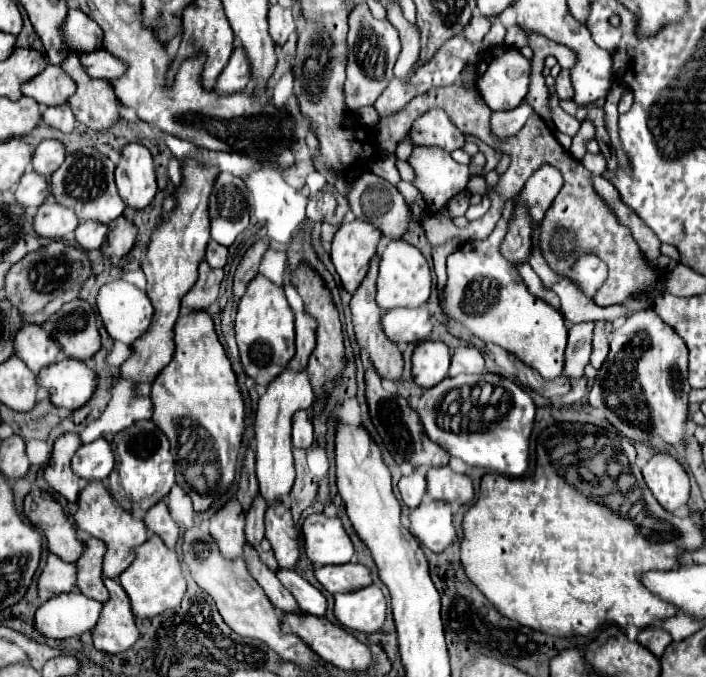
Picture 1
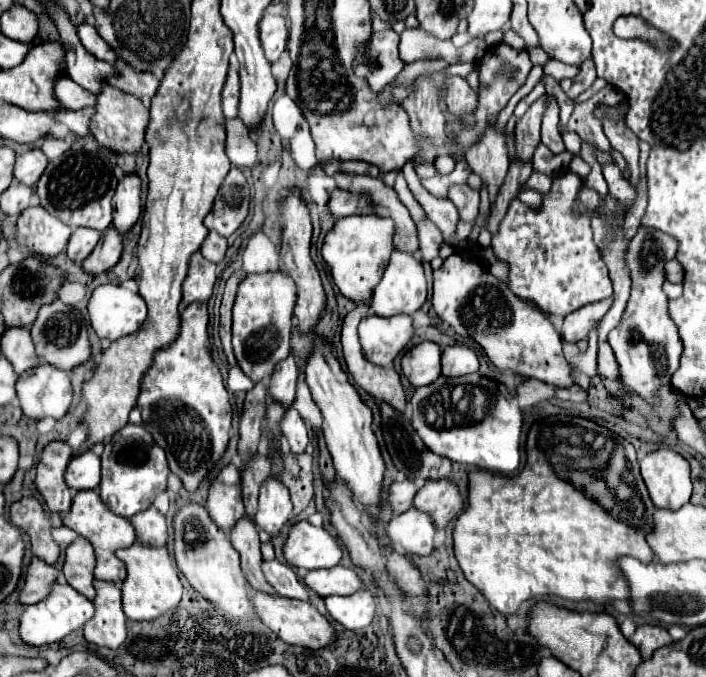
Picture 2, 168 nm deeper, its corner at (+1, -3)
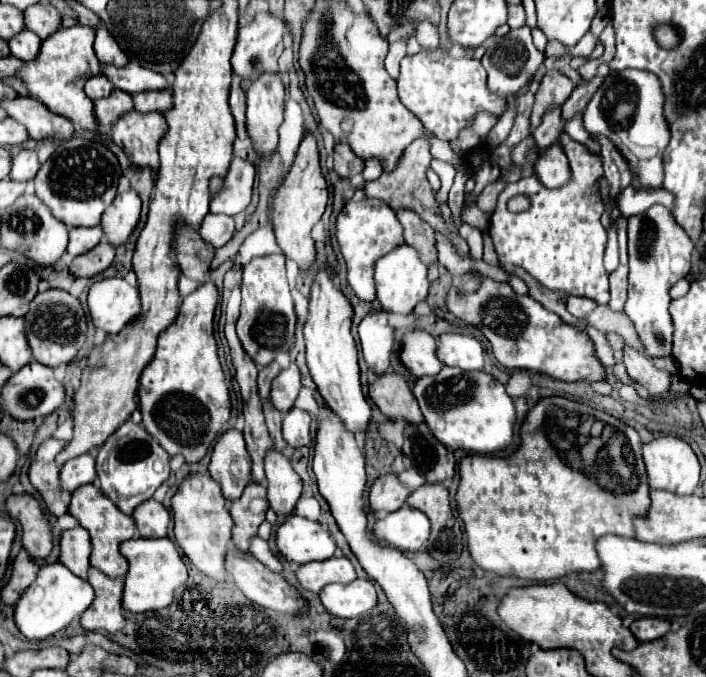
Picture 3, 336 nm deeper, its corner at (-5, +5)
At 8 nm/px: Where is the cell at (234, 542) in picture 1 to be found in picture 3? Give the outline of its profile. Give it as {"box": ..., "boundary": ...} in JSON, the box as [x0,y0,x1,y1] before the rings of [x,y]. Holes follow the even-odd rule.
{"box":[210,429,252,499],"boundary":[[[228,429],[220,435],[212,449],[210,475],[222,485],[226,499],[238,499],[244,487],[252,481],[250,475],[250,455],[242,431]]]}

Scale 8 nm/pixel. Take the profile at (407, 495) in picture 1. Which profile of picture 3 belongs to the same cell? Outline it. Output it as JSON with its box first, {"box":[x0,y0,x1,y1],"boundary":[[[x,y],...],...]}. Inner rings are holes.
{"box":[368,475,410,513],"boundary":[[[382,475],[374,481],[368,493],[368,503],[374,513],[392,513],[398,511],[404,503],[410,491],[398,481],[396,475]]]}

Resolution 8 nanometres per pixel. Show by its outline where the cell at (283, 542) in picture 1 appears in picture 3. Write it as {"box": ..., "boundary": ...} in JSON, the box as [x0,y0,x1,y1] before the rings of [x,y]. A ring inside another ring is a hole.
{"box":[266,449,302,515],"boundary":[[[276,449],[266,453],[268,503],[278,515],[292,515],[294,505],[302,493],[302,479],[292,469],[290,461]]]}

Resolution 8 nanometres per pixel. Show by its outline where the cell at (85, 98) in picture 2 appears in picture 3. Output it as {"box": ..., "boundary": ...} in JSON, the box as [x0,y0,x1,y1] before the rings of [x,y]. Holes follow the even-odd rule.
{"box":[84,73,114,101],"boundary":[[[102,73],[90,77],[90,79],[86,81],[86,87],[84,87],[86,95],[88,95],[92,101],[102,99],[102,97],[108,97],[108,95],[112,93],[112,89],[114,89],[114,85],[112,85],[110,79],[106,79],[106,75],[102,75]]]}

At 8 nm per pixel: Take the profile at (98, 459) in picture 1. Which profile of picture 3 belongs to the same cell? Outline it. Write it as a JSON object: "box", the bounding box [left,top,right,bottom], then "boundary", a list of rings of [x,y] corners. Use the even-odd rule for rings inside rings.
{"box":[60,455,96,493],"boundary":[[[80,455],[76,459],[70,459],[60,469],[60,487],[64,493],[72,493],[82,485],[94,483],[96,479],[96,463],[90,455]]]}

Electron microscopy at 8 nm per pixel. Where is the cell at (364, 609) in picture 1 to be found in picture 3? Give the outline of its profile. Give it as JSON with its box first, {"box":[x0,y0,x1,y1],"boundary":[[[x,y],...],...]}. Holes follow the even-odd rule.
{"box":[320,579,378,619],"boundary":[[[354,579],[344,585],[326,585],[320,591],[320,601],[328,613],[342,619],[352,619],[366,615],[378,599],[370,579]]]}

